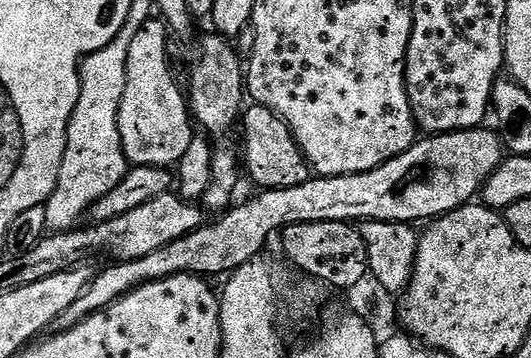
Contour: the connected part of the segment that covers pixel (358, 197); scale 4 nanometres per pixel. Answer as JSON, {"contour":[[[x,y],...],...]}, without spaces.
{"contour":[[[486,126],[473,127],[469,131],[450,131],[444,135],[427,135],[420,138],[409,150],[385,161],[377,169],[369,169],[365,173],[353,173],[352,175],[338,175],[329,177],[321,175],[305,180],[301,185],[293,185],[293,189],[266,189],[258,192],[256,199],[248,203],[240,202],[232,206],[231,210],[218,216],[214,221],[204,222],[193,233],[185,237],[177,237],[169,245],[161,245],[161,249],[149,253],[149,257],[137,257],[137,261],[115,261],[103,272],[96,274],[90,285],[77,299],[58,317],[57,323],[60,328],[75,327],[88,316],[113,305],[121,297],[125,297],[133,289],[137,289],[146,283],[168,279],[174,275],[198,275],[200,277],[212,277],[211,275],[230,276],[241,265],[253,261],[260,254],[259,251],[267,243],[267,235],[282,232],[289,225],[301,225],[302,223],[350,223],[358,225],[364,221],[389,221],[390,223],[418,224],[418,219],[434,221],[440,215],[447,215],[458,207],[466,207],[472,202],[471,199],[480,194],[483,186],[489,181],[489,177],[498,167],[503,164],[505,148],[503,140],[494,130],[486,131]]]}

